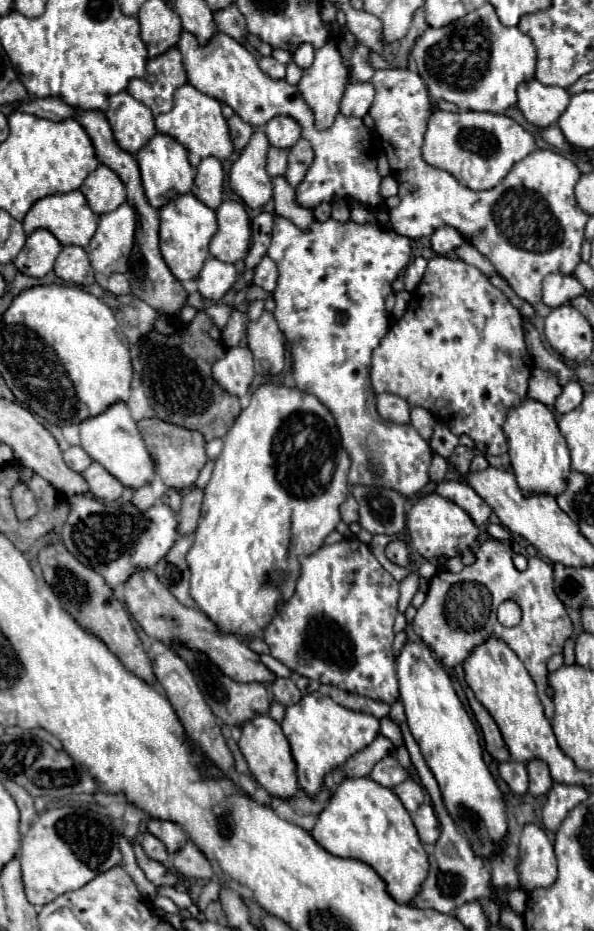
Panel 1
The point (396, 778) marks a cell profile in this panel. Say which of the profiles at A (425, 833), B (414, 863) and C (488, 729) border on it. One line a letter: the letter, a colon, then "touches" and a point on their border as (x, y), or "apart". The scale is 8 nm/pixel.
A: apart
B: touches (379, 783)
C: apart

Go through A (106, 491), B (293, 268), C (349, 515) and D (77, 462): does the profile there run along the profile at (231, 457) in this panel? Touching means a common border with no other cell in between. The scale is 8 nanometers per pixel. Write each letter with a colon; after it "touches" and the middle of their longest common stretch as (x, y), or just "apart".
A: apart
B: touches (336, 425)
C: touches (341, 505)
D: apart

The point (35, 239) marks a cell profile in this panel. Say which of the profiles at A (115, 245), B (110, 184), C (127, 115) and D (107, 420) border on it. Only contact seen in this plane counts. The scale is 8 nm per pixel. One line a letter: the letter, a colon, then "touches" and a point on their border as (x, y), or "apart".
A: apart
B: apart
C: apart
D: apart

